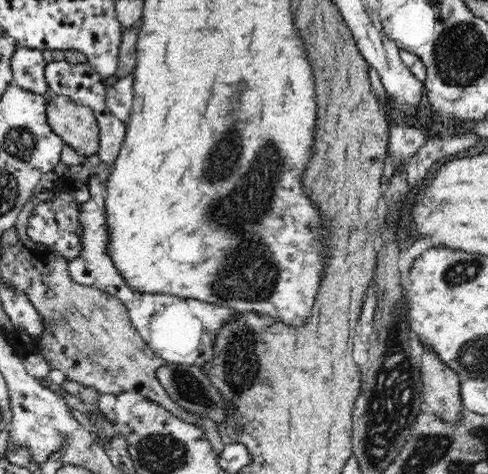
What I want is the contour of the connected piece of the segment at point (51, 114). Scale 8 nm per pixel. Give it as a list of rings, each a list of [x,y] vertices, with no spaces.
[[[56,95],[50,97],[46,103],[47,122],[54,134],[62,141],[74,148],[74,150],[85,157],[98,152],[100,134],[97,118],[91,108],[74,102],[74,99],[66,95]]]

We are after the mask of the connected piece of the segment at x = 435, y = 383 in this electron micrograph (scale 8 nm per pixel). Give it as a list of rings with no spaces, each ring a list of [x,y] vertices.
[[[424,350],[422,385],[425,394],[424,405],[429,413],[445,422],[456,424],[462,418],[464,403],[461,399],[461,384],[458,374],[448,370],[434,352]]]

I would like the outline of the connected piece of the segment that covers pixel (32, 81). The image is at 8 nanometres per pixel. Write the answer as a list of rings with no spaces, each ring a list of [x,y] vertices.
[[[17,47],[10,58],[13,83],[34,94],[44,95],[49,91],[44,76],[47,63],[40,49]]]

